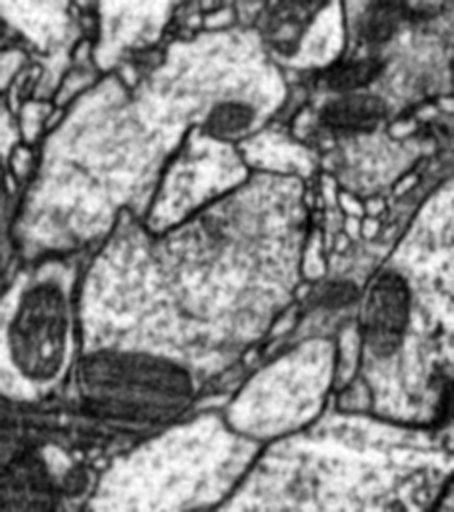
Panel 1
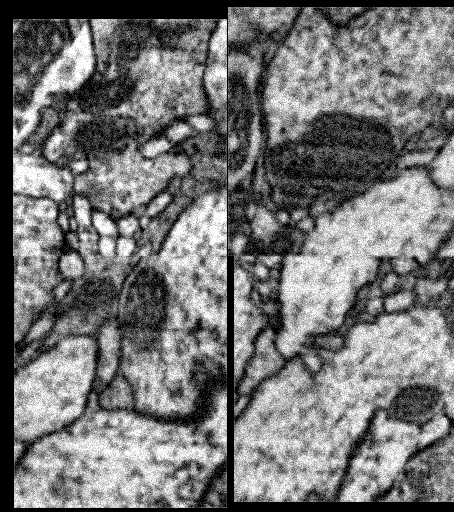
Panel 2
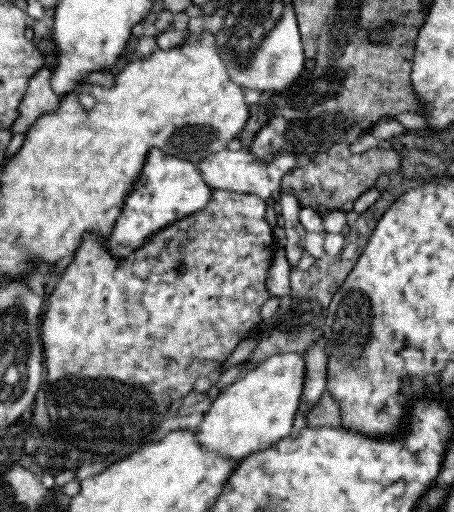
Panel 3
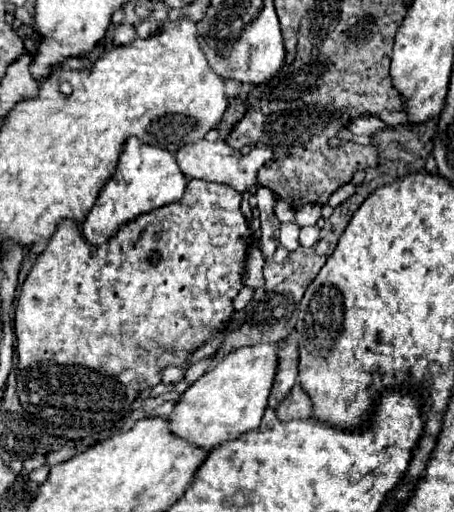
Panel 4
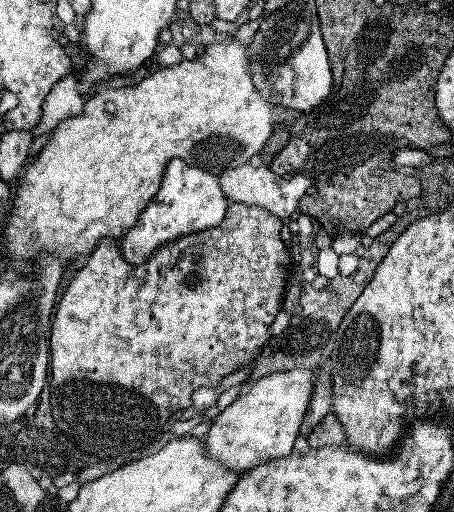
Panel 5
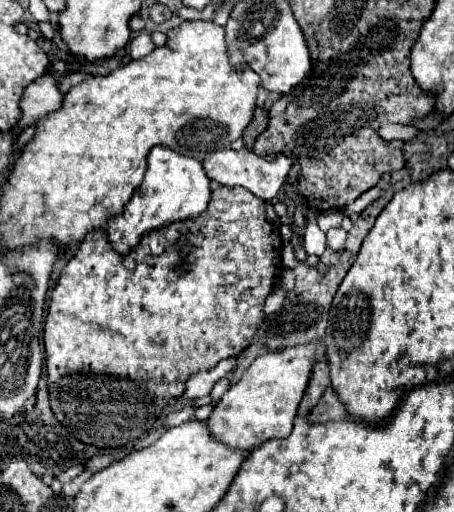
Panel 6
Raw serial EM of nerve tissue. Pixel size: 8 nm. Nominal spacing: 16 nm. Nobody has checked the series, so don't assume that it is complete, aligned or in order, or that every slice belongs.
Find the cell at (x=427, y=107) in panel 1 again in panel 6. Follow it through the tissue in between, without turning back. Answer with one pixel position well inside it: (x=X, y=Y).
(x=386, y=132)

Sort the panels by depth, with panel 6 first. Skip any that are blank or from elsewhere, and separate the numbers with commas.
6, 5, 4, 3, 2, 1

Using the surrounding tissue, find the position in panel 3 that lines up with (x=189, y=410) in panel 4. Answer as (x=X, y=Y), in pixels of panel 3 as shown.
(x=219, y=419)

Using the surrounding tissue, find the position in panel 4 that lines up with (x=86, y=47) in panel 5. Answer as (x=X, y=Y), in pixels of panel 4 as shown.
(x=39, y=28)

